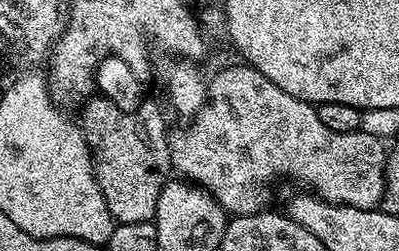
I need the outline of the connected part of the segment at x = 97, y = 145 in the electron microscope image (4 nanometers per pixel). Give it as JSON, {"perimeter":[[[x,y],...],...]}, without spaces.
{"perimeter":[[[92,98],[86,100],[80,112],[79,127],[93,156],[93,173],[99,182],[99,190],[103,190],[103,202],[107,202],[107,210],[111,210],[114,221],[126,224],[152,220],[159,206],[159,194],[171,176],[166,149],[153,144],[151,150],[137,150],[131,160],[121,158],[125,152],[99,142],[99,114],[95,114],[95,101]]]}

